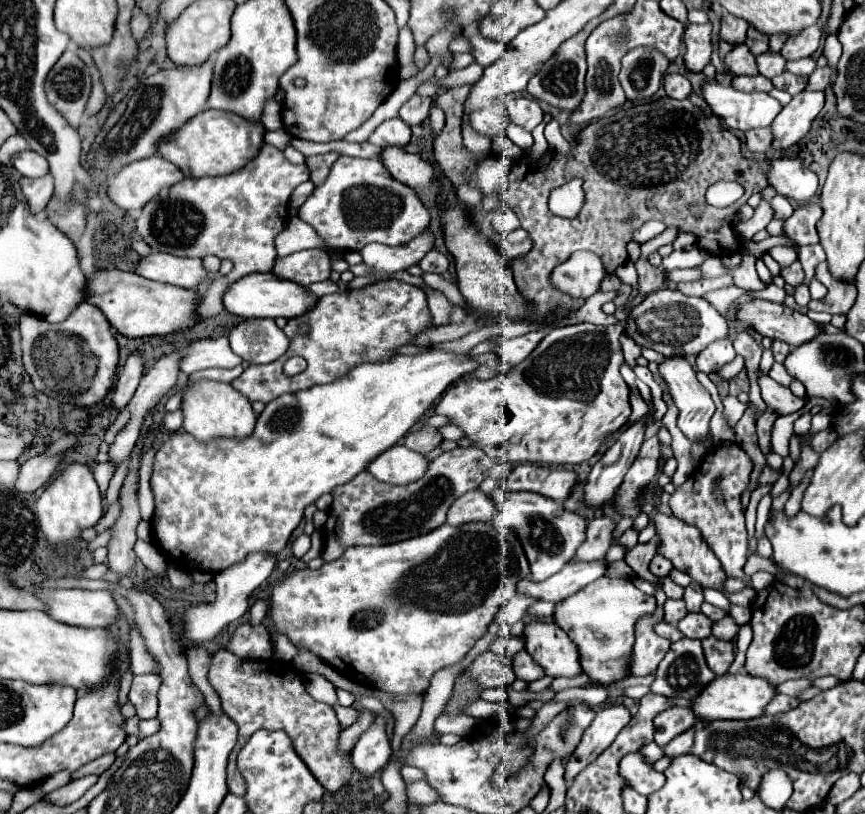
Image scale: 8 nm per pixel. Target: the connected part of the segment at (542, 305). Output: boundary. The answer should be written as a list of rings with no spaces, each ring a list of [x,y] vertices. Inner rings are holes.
[[[691,93],[687,99],[681,99],[681,101],[671,99],[671,97],[661,97],[657,101],[635,105],[631,109],[619,109],[615,115],[603,117],[583,127],[577,133],[575,147],[571,147],[569,153],[545,151],[539,159],[531,159],[525,155],[507,173],[507,189],[499,193],[499,197],[503,203],[507,203],[515,211],[515,215],[521,221],[521,227],[529,233],[533,241],[531,251],[511,263],[515,283],[519,291],[527,295],[527,299],[533,299],[533,303],[537,303],[537,315],[549,315],[553,307],[561,307],[562,315],[579,309],[585,300],[557,293],[557,289],[549,281],[549,271],[553,271],[557,263],[563,263],[565,259],[569,259],[569,255],[573,255],[575,251],[583,249],[583,251],[601,255],[605,269],[613,273],[619,265],[623,265],[619,263],[619,247],[625,249],[627,243],[633,241],[631,237],[619,239],[619,233],[631,231],[629,227],[625,227],[625,219],[629,219],[629,215],[637,215],[637,223],[633,223],[635,227],[641,227],[649,219],[659,219],[667,225],[677,225],[683,231],[691,231],[697,237],[697,245],[709,251],[711,255],[719,257],[723,253],[735,251],[739,247],[735,229],[725,225],[723,217],[737,213],[739,211],[737,203],[745,203],[753,193],[759,193],[761,189],[769,185],[765,177],[767,167],[769,163],[743,159],[741,149],[739,149],[739,139],[725,127],[725,123],[711,111],[705,99],[697,93]],[[575,177],[583,179],[583,189],[585,189],[585,205],[581,213],[575,219],[553,215],[547,207],[549,193],[555,187]],[[715,181],[737,181],[745,187],[745,195],[737,203],[733,203],[729,209],[715,209],[707,205],[705,201],[705,191]]]

